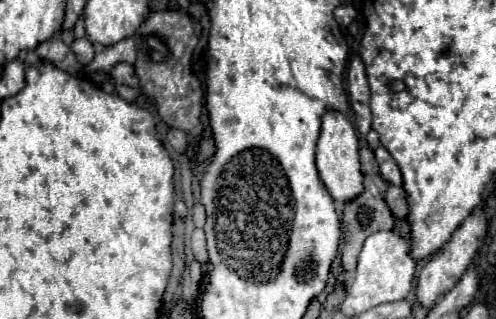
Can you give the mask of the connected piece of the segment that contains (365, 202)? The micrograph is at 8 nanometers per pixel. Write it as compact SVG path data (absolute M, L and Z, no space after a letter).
M370 175L370 181L364 181L364 193L360 193L356 199L344 203L344 217L342 217L342 233L344 233L344 249L342 249L342 269L352 273L356 269L356 257L360 255L362 243L368 235L382 231L382 229L392 229L394 225L394 215L390 213L386 201L384 201L384 191L386 191L386 181L380 175Z

